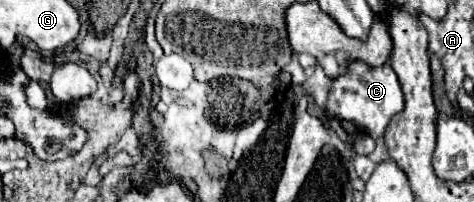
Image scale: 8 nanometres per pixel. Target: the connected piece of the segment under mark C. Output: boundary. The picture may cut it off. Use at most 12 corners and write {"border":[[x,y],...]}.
{"border":[[390,64],[332,80],[330,116],[372,138],[404,108]]}

